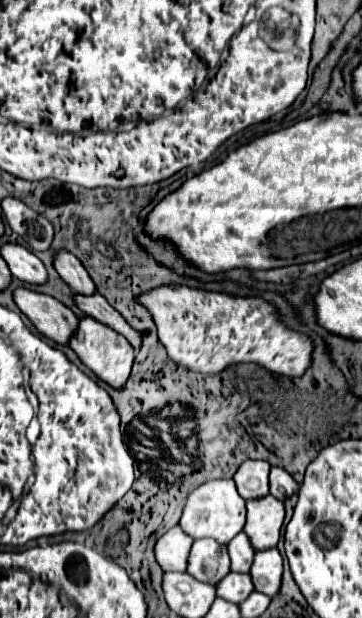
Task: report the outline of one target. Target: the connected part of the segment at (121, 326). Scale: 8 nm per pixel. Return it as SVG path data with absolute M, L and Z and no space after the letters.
M95 293L95 295L91 295L91 297L79 297L79 295L75 295L75 303L77 303L77 307L79 307L85 315L89 315L89 317L93 317L95 321L99 321L99 323L111 327L113 331L121 333L135 349L141 347L141 333L137 333L137 329L133 329L133 327L121 317L121 313L117 313L117 309L111 309L111 305L107 303L107 299L105 299L101 293Z

